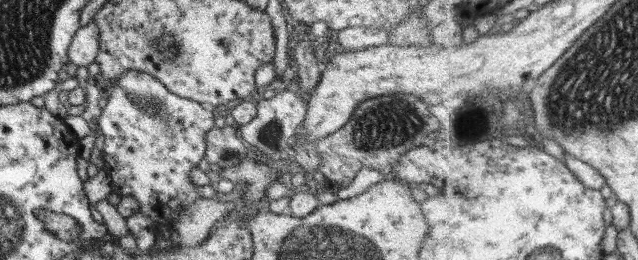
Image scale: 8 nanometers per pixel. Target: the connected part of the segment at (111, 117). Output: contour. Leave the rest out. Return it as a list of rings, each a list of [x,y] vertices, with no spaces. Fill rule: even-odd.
[[[127,69],[122,72],[105,91],[106,104],[101,109],[97,126],[104,141],[101,151],[104,171],[109,177],[112,191],[120,195],[131,195],[138,201],[138,213],[143,213],[157,230],[165,229],[176,220],[181,211],[199,198],[195,185],[188,175],[204,158],[205,135],[214,128],[216,115],[211,108],[169,92],[153,75]]]

